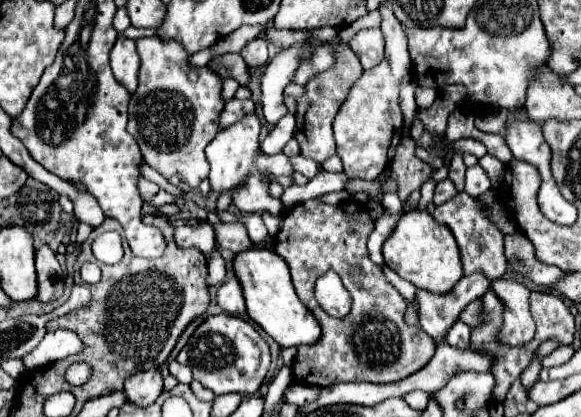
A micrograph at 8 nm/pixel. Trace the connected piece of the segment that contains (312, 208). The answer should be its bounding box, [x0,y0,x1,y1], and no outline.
[273,200,435,388]

